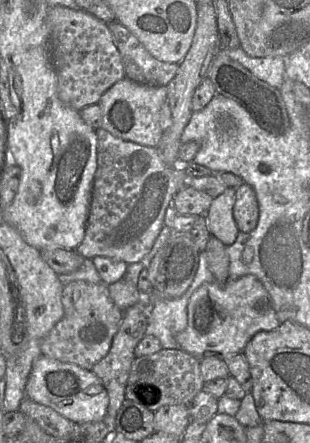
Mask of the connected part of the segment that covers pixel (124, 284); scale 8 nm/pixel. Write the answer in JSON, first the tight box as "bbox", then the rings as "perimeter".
{"bbox":[107,262,143,312],"perimeter":[[[141,262],[128,264],[124,276],[117,282],[107,285],[112,301],[123,312],[142,300],[137,285],[143,269]]]}

